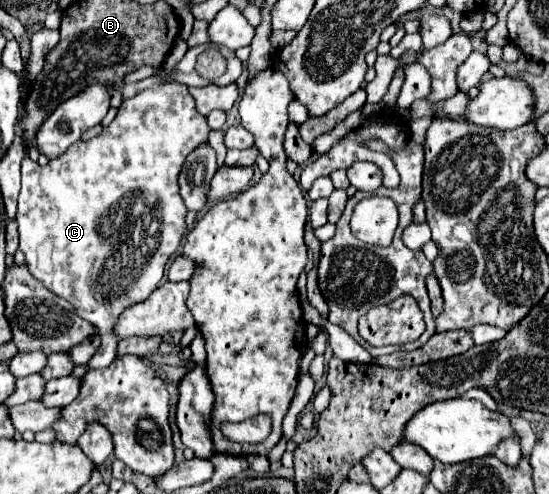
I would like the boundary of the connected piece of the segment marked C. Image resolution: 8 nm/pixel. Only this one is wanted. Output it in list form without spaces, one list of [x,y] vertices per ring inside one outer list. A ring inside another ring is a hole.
[[[165,82],[165,84],[157,84],[153,88],[147,88],[143,92],[139,92],[137,96],[129,98],[129,100],[123,100],[115,120],[103,128],[103,132],[87,142],[79,140],[75,144],[71,144],[67,148],[65,154],[61,154],[59,158],[55,160],[49,160],[47,166],[39,166],[37,162],[33,162],[29,156],[23,160],[21,164],[21,176],[23,176],[23,184],[21,184],[21,194],[19,194],[19,210],[17,210],[17,224],[19,224],[19,248],[21,252],[25,254],[25,260],[27,260],[27,268],[29,272],[39,280],[43,282],[53,294],[65,298],[67,302],[73,304],[73,308],[77,310],[77,314],[85,320],[89,320],[99,336],[101,336],[101,346],[99,350],[95,352],[95,356],[89,360],[89,368],[105,368],[109,366],[113,360],[115,360],[115,346],[119,344],[119,340],[115,338],[113,334],[113,328],[115,328],[115,322],[119,320],[119,314],[123,310],[127,310],[129,306],[137,304],[137,302],[143,302],[161,282],[163,274],[165,274],[165,264],[169,262],[169,258],[175,254],[175,250],[179,248],[181,244],[181,238],[183,234],[187,232],[187,226],[185,226],[185,216],[187,216],[187,208],[181,200],[181,194],[179,194],[179,184],[177,184],[177,176],[179,176],[179,170],[187,158],[187,154],[191,154],[191,150],[203,146],[209,142],[209,132],[211,128],[207,126],[207,118],[199,114],[197,106],[195,106],[195,100],[191,98],[191,94],[187,92],[187,86],[183,84],[177,84],[177,82]]]

